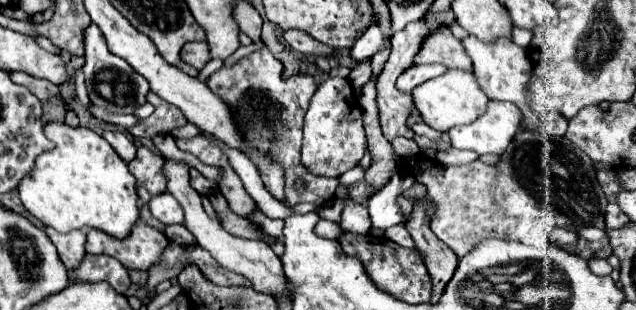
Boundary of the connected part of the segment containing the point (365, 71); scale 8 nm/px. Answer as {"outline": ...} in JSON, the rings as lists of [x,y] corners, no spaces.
{"outline":[[[368,57],[368,59],[364,59],[364,63],[358,63],[354,69],[352,69],[352,73],[350,73],[350,83],[354,85],[354,89],[356,89],[356,93],[360,95],[362,93],[362,85],[370,79],[370,75],[372,75],[372,57]]]}

